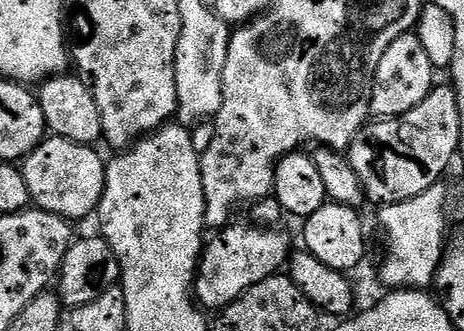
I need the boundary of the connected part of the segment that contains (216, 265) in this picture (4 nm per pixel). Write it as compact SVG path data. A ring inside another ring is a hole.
M230 223L220 229L217 236L206 243L201 262L197 269L195 296L200 307L205 310L226 308L235 302L251 286L263 282L267 278L278 275L286 267L291 256L289 240L276 227Z

